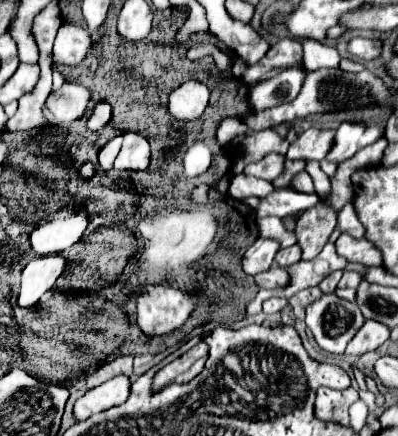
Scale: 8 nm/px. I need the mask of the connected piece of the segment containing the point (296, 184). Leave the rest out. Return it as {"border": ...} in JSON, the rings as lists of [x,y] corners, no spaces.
{"border":[[[300,171],[300,177],[292,179],[292,183],[288,187],[294,191],[300,191],[300,193],[314,193],[314,183],[306,171]]]}

